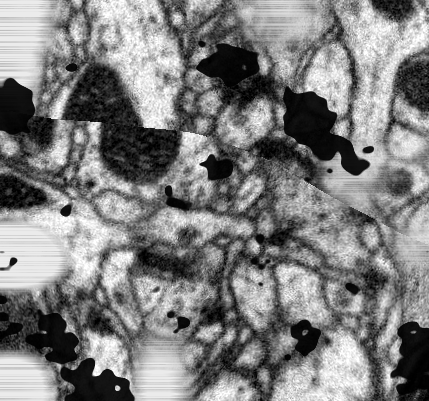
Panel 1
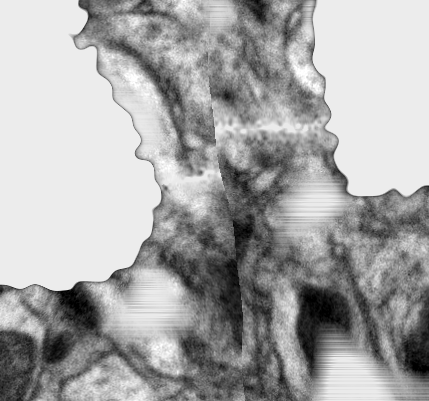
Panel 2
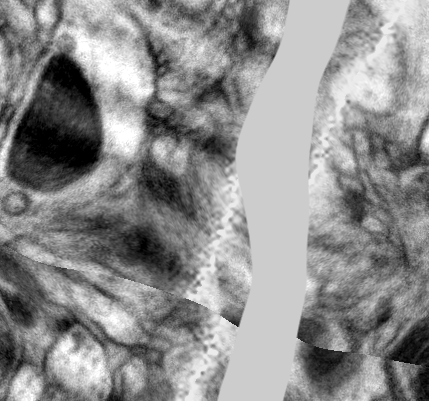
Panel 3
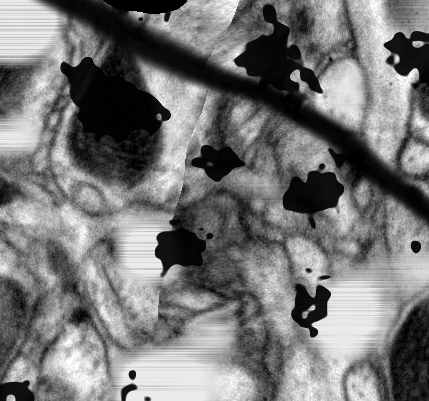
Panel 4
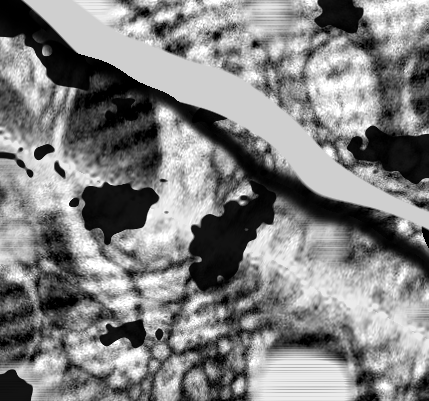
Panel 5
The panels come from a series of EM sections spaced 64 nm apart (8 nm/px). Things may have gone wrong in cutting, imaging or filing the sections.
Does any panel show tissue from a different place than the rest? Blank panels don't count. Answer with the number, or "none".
none

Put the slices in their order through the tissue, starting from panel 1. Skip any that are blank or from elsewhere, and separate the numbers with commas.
1, 4, 3, 2, 5

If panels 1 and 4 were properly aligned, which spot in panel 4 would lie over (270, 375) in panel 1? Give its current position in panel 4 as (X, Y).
(278, 342)

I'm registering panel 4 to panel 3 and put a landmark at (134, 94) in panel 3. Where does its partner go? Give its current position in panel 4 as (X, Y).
(190, 88)

